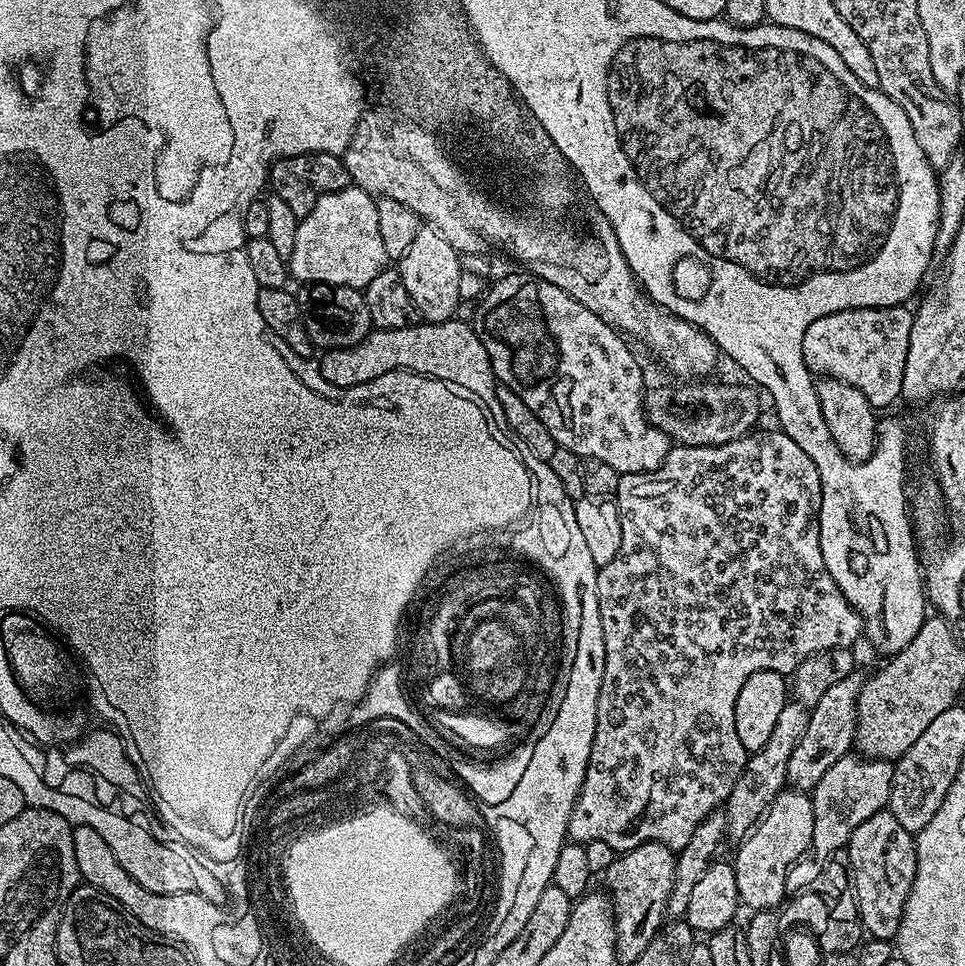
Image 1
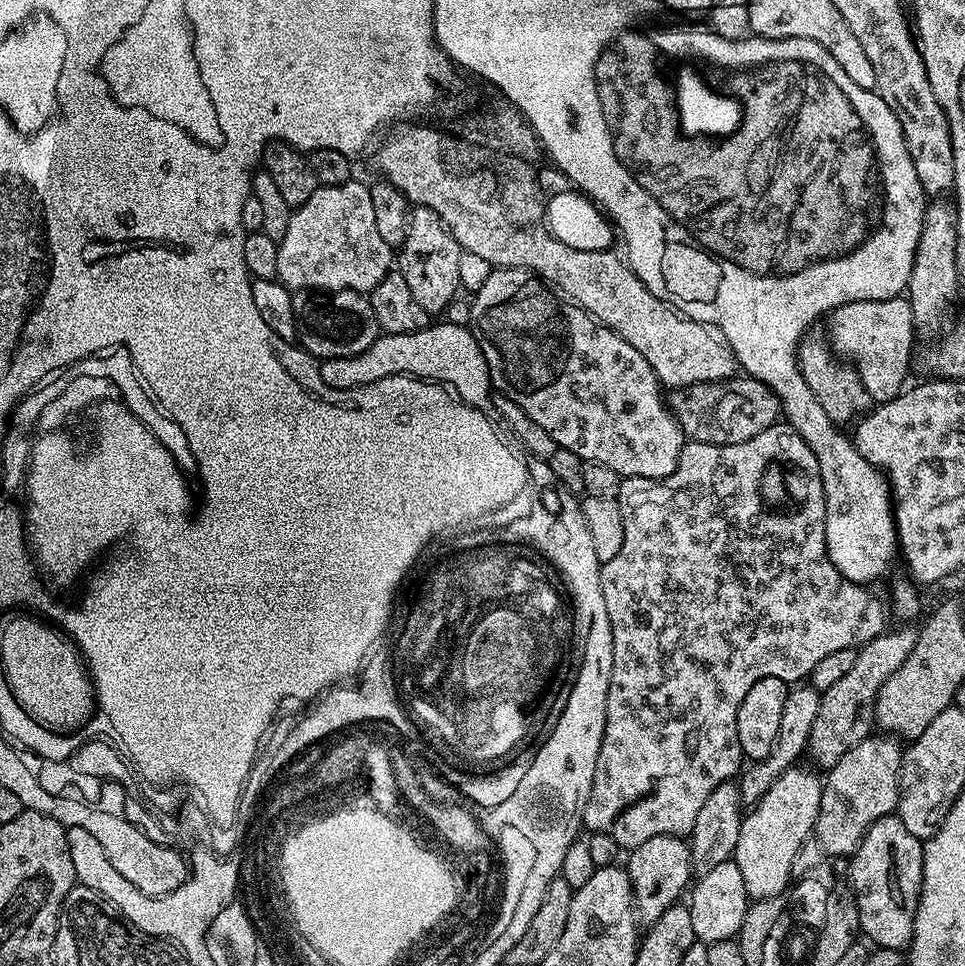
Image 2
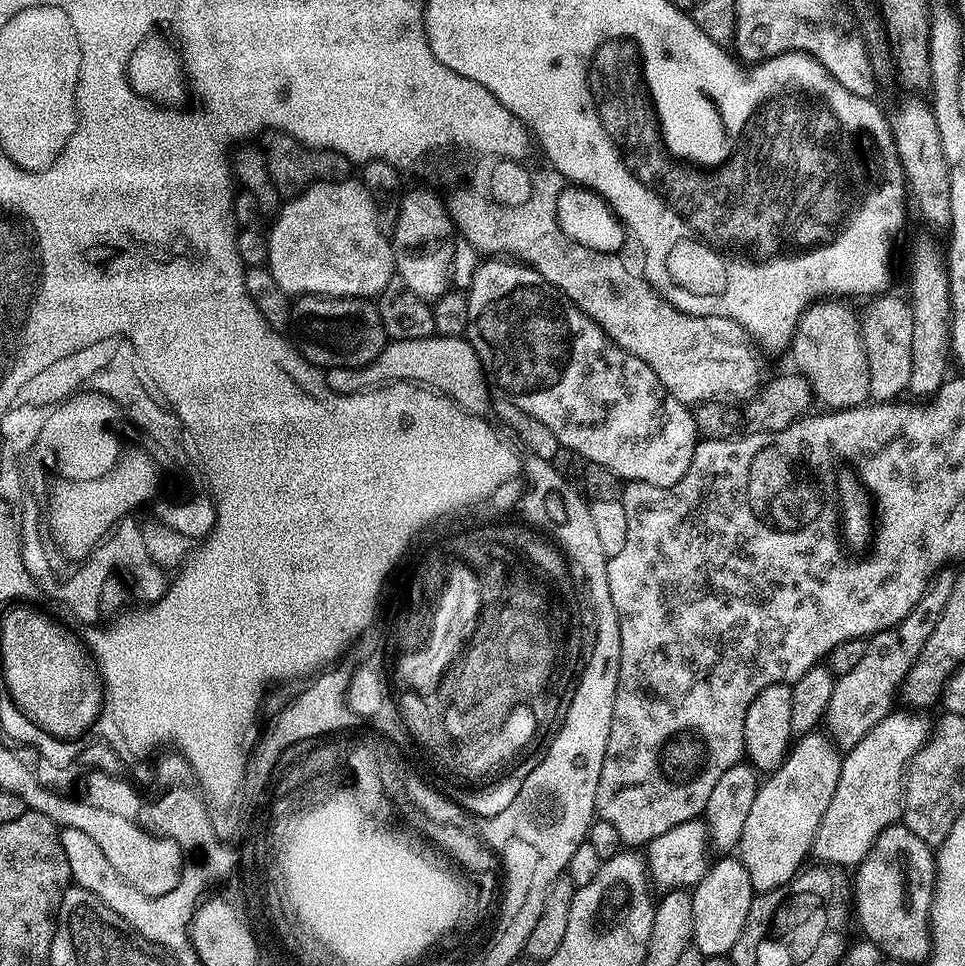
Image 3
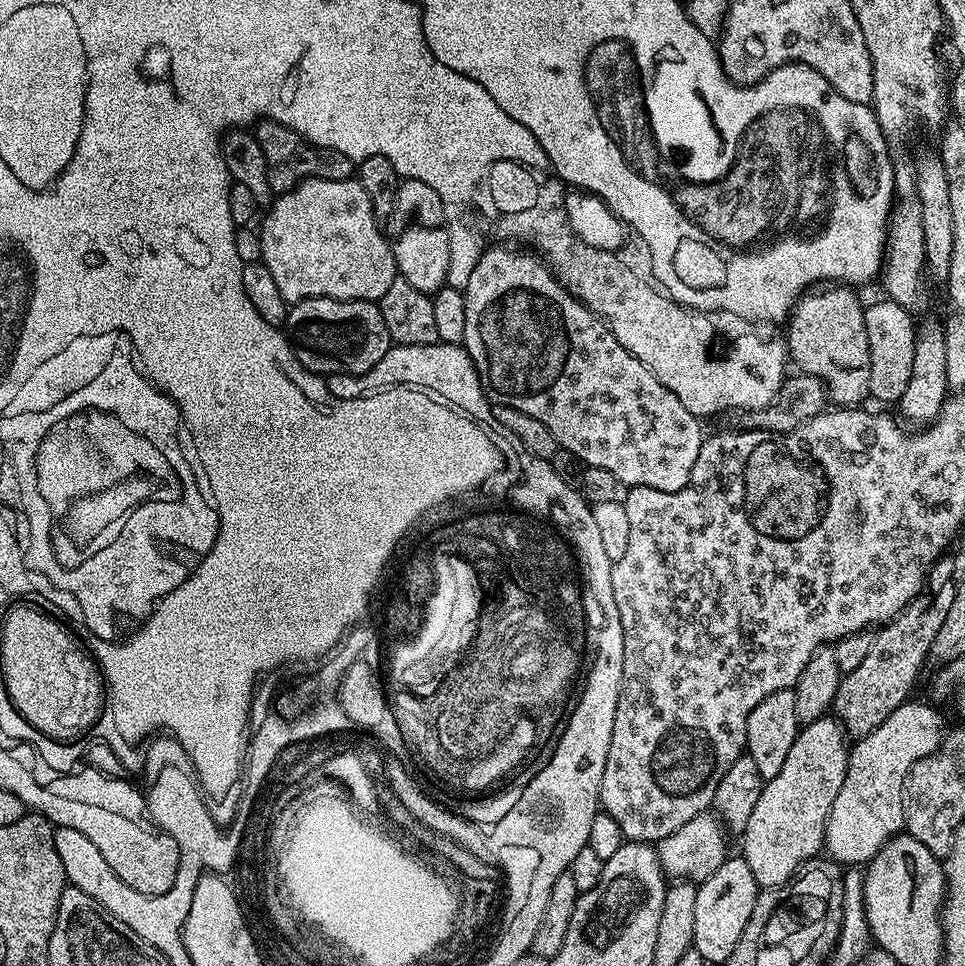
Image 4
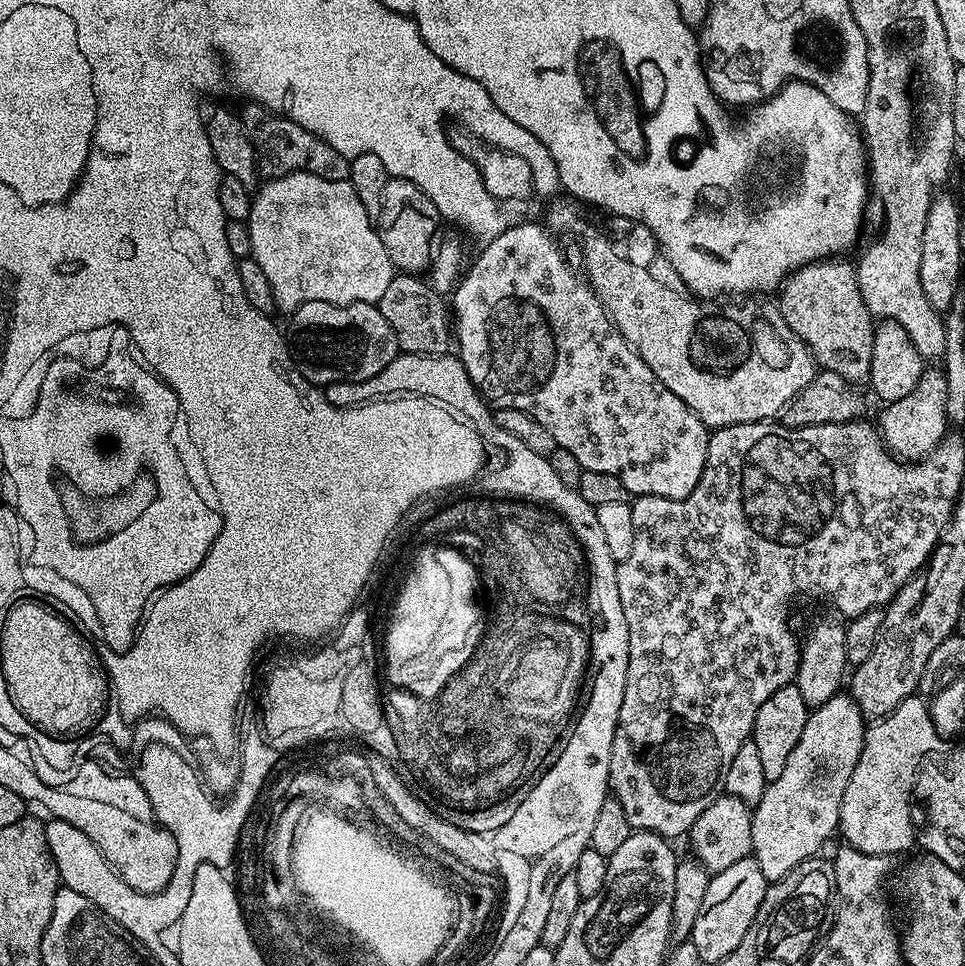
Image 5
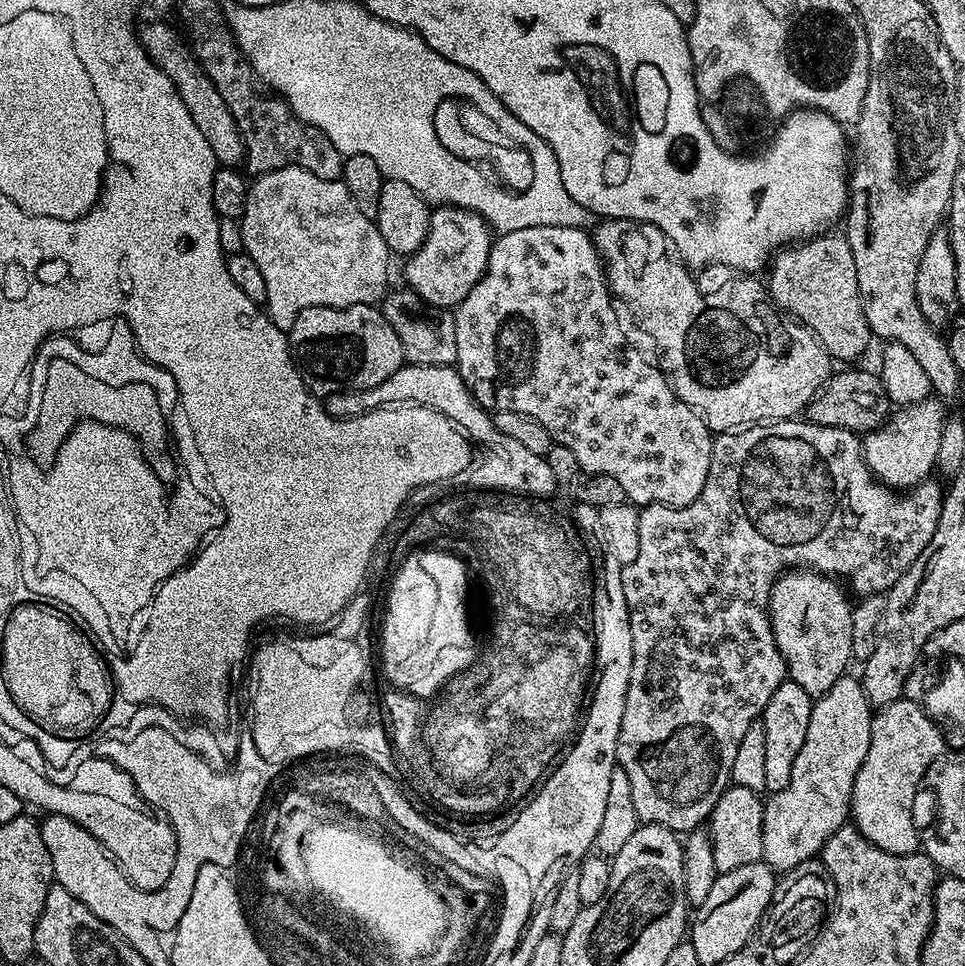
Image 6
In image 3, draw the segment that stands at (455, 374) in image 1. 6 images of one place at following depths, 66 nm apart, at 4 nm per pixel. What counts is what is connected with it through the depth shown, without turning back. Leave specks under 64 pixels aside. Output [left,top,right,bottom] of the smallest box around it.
[324,335,494,417]

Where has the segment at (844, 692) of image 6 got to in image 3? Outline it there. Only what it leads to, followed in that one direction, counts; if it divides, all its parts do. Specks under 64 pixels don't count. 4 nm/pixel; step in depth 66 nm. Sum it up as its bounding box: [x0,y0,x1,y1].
[738,734,842,893]

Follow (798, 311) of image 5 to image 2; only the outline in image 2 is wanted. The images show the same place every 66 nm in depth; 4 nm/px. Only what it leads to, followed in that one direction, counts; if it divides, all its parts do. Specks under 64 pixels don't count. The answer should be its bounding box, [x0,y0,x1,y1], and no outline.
[796,330,874,426]

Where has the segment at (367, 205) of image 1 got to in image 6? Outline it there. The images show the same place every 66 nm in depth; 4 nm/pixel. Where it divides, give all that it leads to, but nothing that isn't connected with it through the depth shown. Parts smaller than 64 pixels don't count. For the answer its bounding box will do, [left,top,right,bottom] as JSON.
[239,168,390,329]

